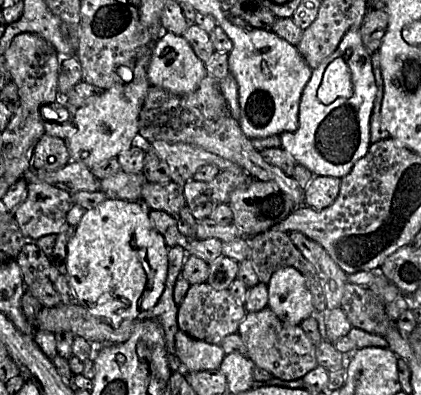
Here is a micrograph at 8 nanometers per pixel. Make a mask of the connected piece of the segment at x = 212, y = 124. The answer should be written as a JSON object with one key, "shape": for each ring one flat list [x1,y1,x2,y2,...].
{"shape":[[206,76,202,79,196,90,186,94,175,94,160,87,150,85,138,118,138,134,134,142,140,141,148,147,154,141,166,141,169,143,187,143,200,147,206,151,212,152,233,163,238,164,246,170,254,179,264,182,274,182,287,194,295,203,295,209,303,206,303,190,300,189,293,177,287,176,281,169,267,163,259,151,251,144,251,139,247,138,241,130,238,121,233,119,227,103,220,91,219,80,212,76]]}

